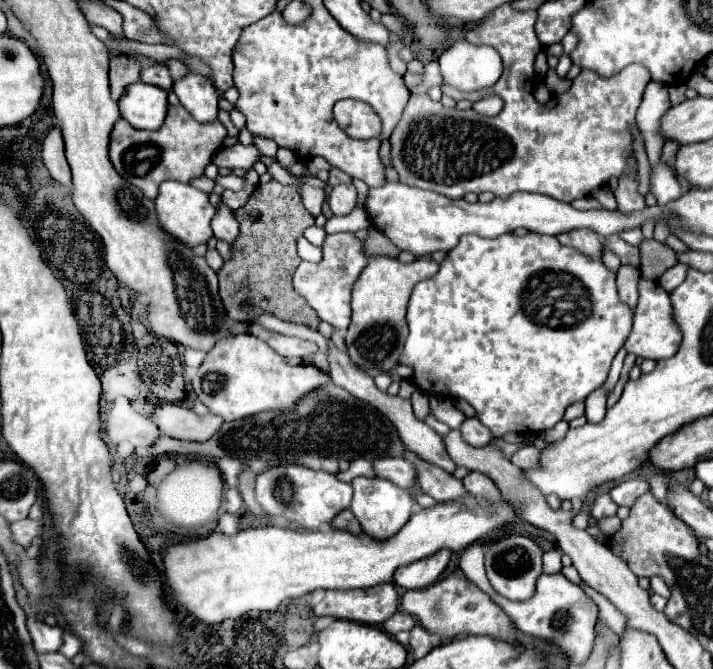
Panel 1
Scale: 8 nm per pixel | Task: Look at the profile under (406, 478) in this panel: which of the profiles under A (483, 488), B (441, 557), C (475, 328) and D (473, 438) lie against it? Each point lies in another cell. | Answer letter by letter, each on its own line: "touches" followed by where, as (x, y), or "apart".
A: apart
B: apart
C: apart
D: apart

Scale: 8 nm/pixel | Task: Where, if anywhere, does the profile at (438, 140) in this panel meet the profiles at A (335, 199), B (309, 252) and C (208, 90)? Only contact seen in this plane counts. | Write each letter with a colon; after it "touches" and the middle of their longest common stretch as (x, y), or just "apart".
A: apart
B: apart
C: apart

